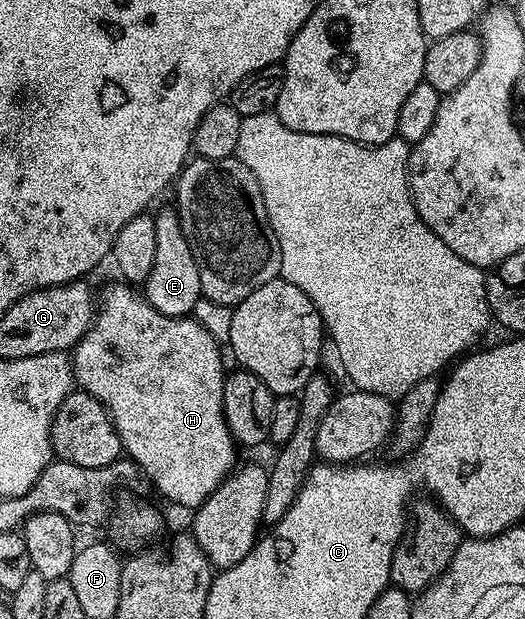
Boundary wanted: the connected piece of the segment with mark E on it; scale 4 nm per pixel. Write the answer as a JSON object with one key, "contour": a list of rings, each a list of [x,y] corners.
{"contour":[[[168,206],[154,213],[157,230],[157,256],[153,262],[153,270],[149,270],[149,278],[145,285],[147,301],[153,310],[161,310],[166,316],[191,316],[197,302],[201,299],[201,274],[197,274],[197,266],[193,254],[189,250],[189,242],[183,233],[179,221],[179,213]]]}

